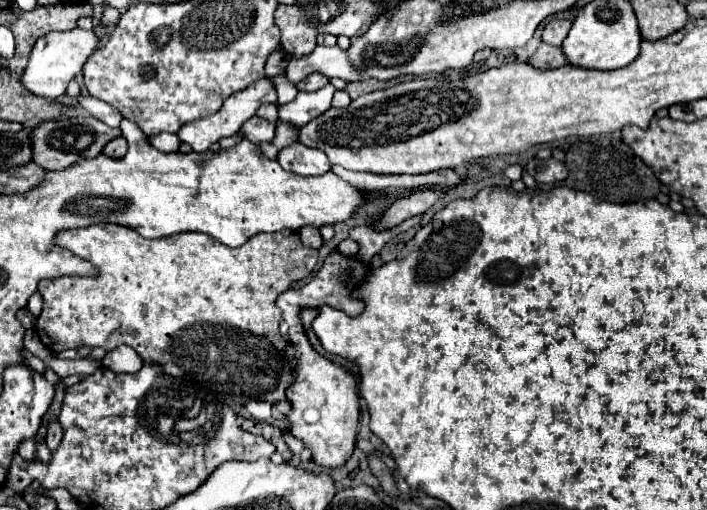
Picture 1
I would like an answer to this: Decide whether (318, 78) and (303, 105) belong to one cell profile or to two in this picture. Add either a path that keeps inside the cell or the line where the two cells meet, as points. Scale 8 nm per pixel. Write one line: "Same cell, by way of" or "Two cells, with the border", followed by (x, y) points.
Two cells, with the border (298, 91), (318, 91), (319, 89), (322, 89), (325, 85), (330, 84)

